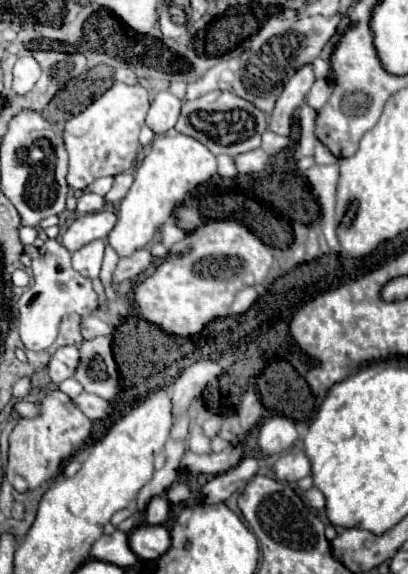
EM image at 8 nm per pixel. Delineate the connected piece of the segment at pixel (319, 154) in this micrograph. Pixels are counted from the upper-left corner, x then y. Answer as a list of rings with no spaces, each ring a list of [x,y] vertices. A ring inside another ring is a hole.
[[[317,143],[313,157],[315,157],[315,163],[317,163],[317,165],[331,165],[331,163],[337,163],[337,157],[331,155],[331,151],[327,151],[327,147],[323,147],[323,143]]]

